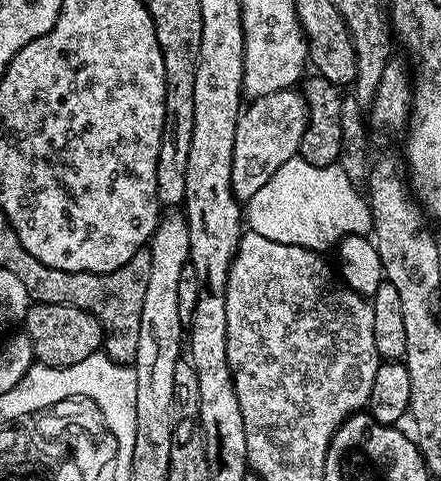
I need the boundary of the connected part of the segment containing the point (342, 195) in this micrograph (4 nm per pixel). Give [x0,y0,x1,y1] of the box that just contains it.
[247,155,373,251]

